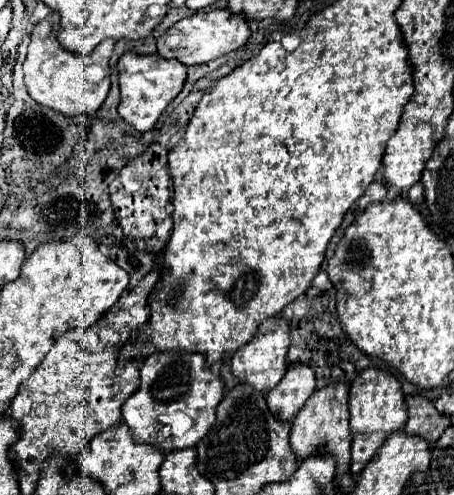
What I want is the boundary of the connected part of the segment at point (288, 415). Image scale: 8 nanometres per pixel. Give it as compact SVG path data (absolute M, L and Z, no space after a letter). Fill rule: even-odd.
M292 363L280 383L268 391L266 401L280 421L292 421L314 391L314 371L304 363Z

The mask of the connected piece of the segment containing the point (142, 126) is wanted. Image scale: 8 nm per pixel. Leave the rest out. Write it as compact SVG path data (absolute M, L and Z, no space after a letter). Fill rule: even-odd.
M126 51L118 61L118 71L120 71L120 93L122 93L118 113L124 121L128 121L142 133L154 127L154 123L160 119L168 103L182 91L186 81L186 65L180 65L180 61L176 59L164 59L158 53L138 55L134 51Z

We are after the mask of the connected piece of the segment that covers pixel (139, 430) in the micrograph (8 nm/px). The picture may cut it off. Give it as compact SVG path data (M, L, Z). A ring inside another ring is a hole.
M160 351L144 361L140 377L142 377L140 387L122 405L122 417L132 429L136 441L158 445L162 447L164 453L196 445L200 437L208 433L212 421L216 421L216 405L224 395L224 381L220 375L212 373L212 369L206 365L206 357L194 351ZM172 411L186 413L192 419L192 429L182 437L166 439L160 435L158 417L162 413L172 413Z

